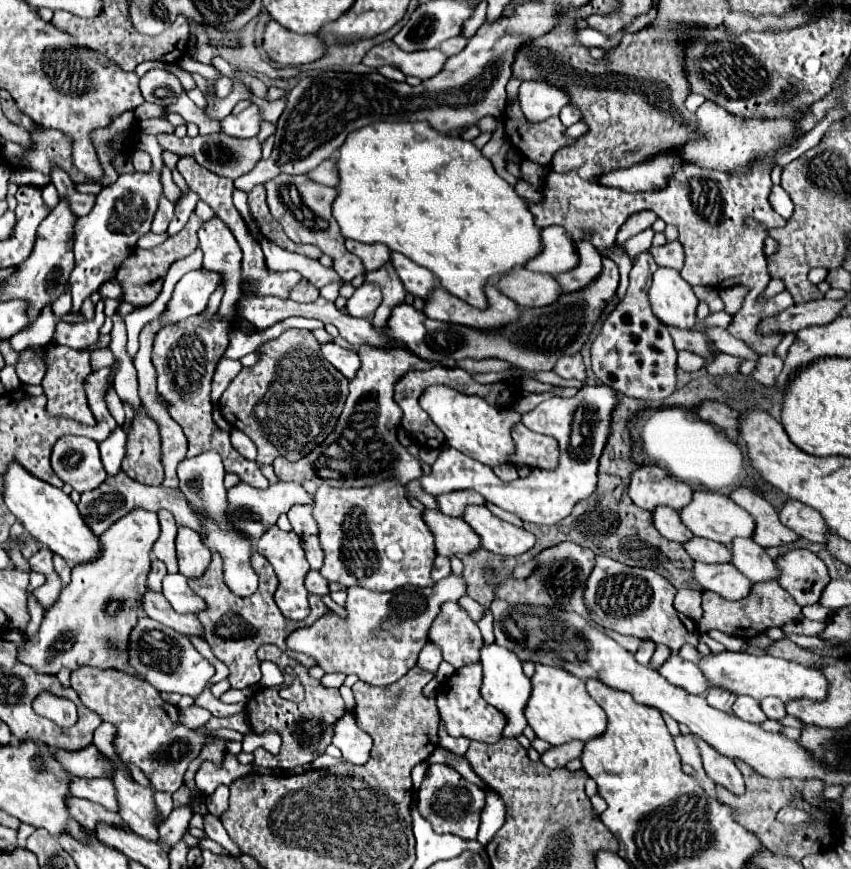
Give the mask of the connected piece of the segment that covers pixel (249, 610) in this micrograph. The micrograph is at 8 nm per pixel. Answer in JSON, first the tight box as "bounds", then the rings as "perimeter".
{"bounds":[188,552,328,688],"perimeter":[[[254,552],[252,554],[252,568],[254,572],[258,574],[260,578],[260,584],[258,584],[258,590],[246,598],[242,596],[236,596],[224,582],[224,572],[222,572],[222,558],[220,554],[212,554],[212,560],[210,560],[210,566],[206,568],[206,572],[200,576],[200,578],[188,578],[188,586],[192,588],[192,592],[196,596],[200,596],[206,604],[204,610],[196,612],[194,616],[200,620],[202,628],[204,628],[204,640],[210,644],[214,656],[218,660],[222,660],[230,674],[228,674],[228,682],[232,688],[248,688],[248,686],[254,686],[260,682],[260,662],[256,658],[256,650],[260,644],[274,644],[278,646],[282,652],[286,652],[290,658],[298,660],[302,666],[310,668],[314,666],[316,662],[304,654],[298,654],[298,652],[292,652],[286,648],[284,644],[284,638],[286,634],[290,634],[292,630],[296,628],[302,628],[302,626],[310,626],[316,618],[320,618],[328,608],[322,604],[320,596],[316,594],[308,594],[308,602],[310,602],[310,616],[306,620],[300,620],[300,622],[294,622],[294,620],[288,620],[282,616],[282,612],[278,610],[278,606],[274,604],[274,590],[278,586],[278,578],[270,566],[270,562]]]}

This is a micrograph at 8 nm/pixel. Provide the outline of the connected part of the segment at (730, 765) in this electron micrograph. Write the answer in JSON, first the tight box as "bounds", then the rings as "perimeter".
{"bounds":[694,736,744,794],"perimeter":[[[694,736],[696,746],[700,750],[702,762],[704,762],[704,770],[706,774],[716,782],[722,784],[724,788],[728,788],[734,794],[742,794],[744,792],[744,776],[740,774],[740,770],[736,768],[736,764],[722,756],[718,750],[714,750],[708,742],[704,742],[702,738]]]}

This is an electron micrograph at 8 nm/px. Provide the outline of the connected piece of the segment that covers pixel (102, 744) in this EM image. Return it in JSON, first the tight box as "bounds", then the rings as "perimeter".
{"bounds":[92,722,120,762],"perimeter":[[[102,722],[102,724],[96,728],[96,732],[94,732],[94,740],[92,740],[92,744],[94,744],[104,756],[110,756],[110,758],[114,758],[116,762],[120,762],[118,756],[114,754],[114,748],[112,748],[112,738],[114,738],[114,734],[116,734],[114,724],[110,724],[110,722]]]}

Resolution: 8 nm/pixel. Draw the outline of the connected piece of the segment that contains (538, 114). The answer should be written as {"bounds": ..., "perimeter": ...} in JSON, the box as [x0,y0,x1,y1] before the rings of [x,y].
{"bounds":[518,82,568,122],"perimeter":[[[522,82],[518,94],[520,108],[528,122],[544,122],[554,114],[560,114],[568,98],[556,86],[546,86],[546,82]]]}

